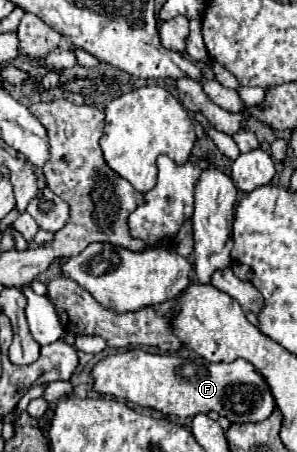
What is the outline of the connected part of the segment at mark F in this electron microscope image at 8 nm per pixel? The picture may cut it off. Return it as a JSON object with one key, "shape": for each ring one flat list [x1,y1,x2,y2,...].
{"shape":[[186,346,170,354,150,354,140,348,110,354,92,368,92,378,96,392,160,410,166,416,188,418,214,410,230,422,242,424,266,420,276,406,268,384,246,360,212,364]]}

